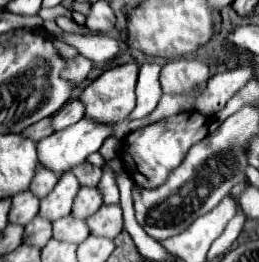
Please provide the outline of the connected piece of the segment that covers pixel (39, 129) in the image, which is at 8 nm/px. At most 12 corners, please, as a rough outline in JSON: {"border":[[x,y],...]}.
{"border":[[51,119],[29,125],[23,129],[23,135],[41,141],[43,137],[55,131]]}

